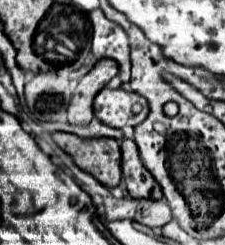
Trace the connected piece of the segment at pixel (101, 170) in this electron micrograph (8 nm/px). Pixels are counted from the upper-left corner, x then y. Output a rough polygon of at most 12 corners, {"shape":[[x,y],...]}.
{"shape":[[53,134],[73,162],[107,188],[121,182],[113,138]]}

